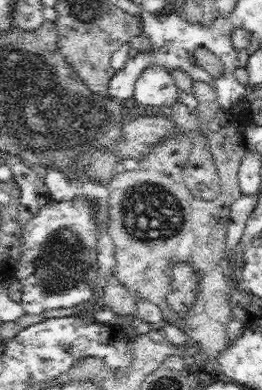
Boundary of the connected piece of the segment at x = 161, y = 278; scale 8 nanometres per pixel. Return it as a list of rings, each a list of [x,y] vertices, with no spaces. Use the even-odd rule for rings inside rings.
[[[180,100],[165,110],[167,118],[176,123],[176,132],[150,146],[138,160],[138,169],[121,169],[107,185],[110,194],[108,234],[115,246],[115,278],[137,301],[149,300],[159,306],[165,323],[182,329],[188,320],[188,330],[184,334],[198,343],[207,358],[213,361],[229,345],[227,327],[232,319],[232,307],[228,305],[230,286],[226,283],[221,261],[227,252],[225,242],[231,209],[242,196],[237,172],[245,153],[245,144],[234,122],[219,126],[224,133],[224,144],[218,147],[211,144],[210,139],[208,141],[212,157],[222,156],[212,158],[220,178],[221,192],[212,202],[194,198],[187,188],[184,175],[196,129],[197,111]],[[188,262],[196,271],[199,287],[195,301],[182,319],[166,303],[166,296],[172,288],[172,277],[167,271],[171,265]]]

